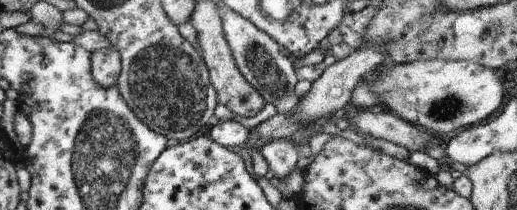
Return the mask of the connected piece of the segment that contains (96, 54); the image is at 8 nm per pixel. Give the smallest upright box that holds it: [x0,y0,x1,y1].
[91,48,122,89]

